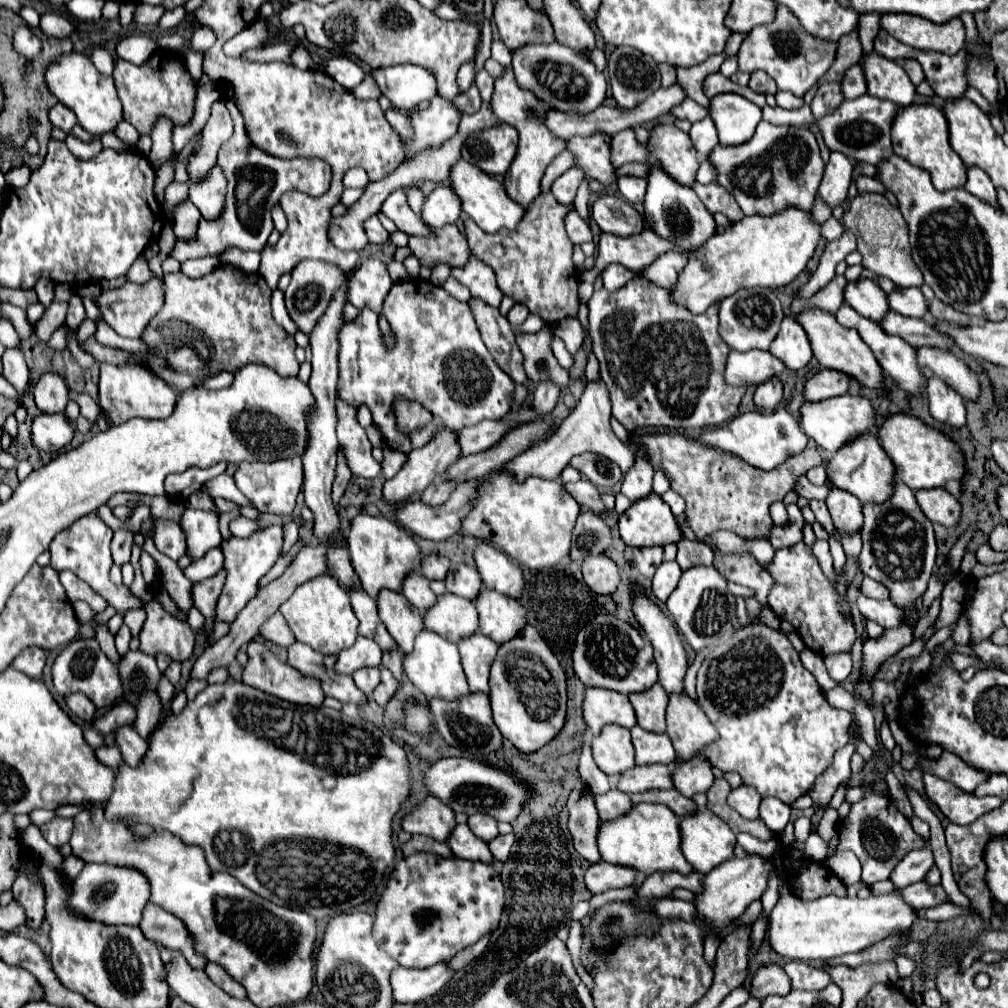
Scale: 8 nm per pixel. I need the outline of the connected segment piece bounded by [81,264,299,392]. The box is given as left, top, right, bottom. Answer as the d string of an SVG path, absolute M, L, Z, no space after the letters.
M221 264L197 280L187 278L183 272L165 274L165 306L141 336L149 348L145 354L139 356L103 346L93 336L81 342L81 350L91 354L99 364L123 366L135 358L135 362L161 376L177 392L197 388L197 382L205 380L211 372L237 370L251 362L265 364L281 376L297 376L295 338L275 324L269 298L271 290L259 274L239 272L229 264Z

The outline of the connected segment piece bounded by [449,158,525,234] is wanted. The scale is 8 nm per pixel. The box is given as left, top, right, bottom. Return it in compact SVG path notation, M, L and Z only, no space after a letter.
M459 158L451 166L449 180L451 180L451 190L455 192L455 196L461 202L461 210L471 220L475 220L477 226L481 226L481 230L485 230L489 234L493 234L493 232L497 232L501 228L515 230L515 226L521 220L525 208L519 208L519 204L509 200L509 196L503 192L503 184L499 180L485 174L481 168L475 168L475 164L469 164L465 158Z

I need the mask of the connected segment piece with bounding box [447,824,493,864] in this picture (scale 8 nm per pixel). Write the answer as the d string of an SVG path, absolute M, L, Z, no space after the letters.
M457 824L455 832L449 836L447 844L451 846L451 850L455 852L457 858L463 860L471 860L471 862L483 862L483 864L493 864L493 854L487 846L487 842L479 840L469 828L467 824Z

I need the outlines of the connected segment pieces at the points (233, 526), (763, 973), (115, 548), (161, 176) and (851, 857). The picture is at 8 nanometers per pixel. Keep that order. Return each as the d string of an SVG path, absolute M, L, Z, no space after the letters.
M239 516L239 518L235 518L235 520L229 522L229 530L237 538L247 538L247 536L251 536L257 530L257 522Z
M769 964L755 972L751 980L751 996L763 1000L767 996L787 996L791 992L791 978L781 966Z
M117 530L111 542L111 554L113 554L113 564L123 566L125 562L131 560L131 546L133 546L133 534L127 530Z
M167 164L167 166L163 166L163 168L157 170L157 178L155 178L155 194L157 194L159 202L165 200L165 198L163 198L163 192L165 192L165 188L173 182L173 178L175 178L175 164Z
M839 852L827 858L825 866L847 886L857 884L861 878L861 864L853 852Z

